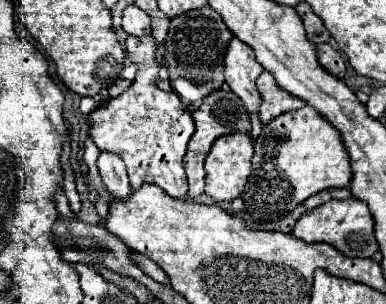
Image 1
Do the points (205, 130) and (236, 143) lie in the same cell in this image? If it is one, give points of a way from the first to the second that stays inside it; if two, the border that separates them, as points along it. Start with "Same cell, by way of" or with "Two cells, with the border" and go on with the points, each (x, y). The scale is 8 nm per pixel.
Two cells, with the border (204, 193), (206, 180), (204, 163), (207, 154), (211, 151), (213, 142), (222, 135), (238, 131), (248, 133)

